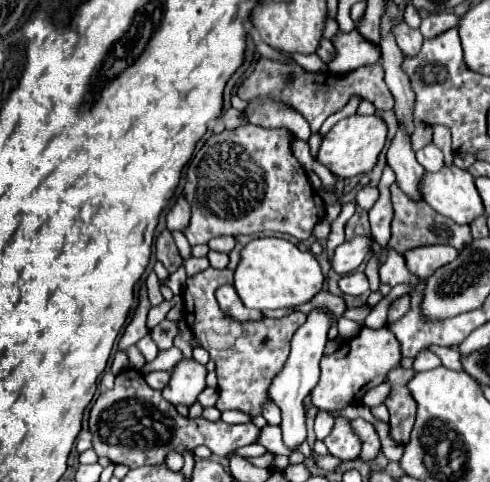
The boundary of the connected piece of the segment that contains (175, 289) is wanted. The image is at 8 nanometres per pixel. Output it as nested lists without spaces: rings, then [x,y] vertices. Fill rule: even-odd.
[[[182,264],[163,284],[167,285],[174,295],[182,295],[186,280],[187,275],[184,265]]]

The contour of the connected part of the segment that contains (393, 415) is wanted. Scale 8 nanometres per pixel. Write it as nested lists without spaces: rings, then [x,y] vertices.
[[[396,368],[388,376],[388,382],[392,382],[392,394],[386,398],[386,406],[390,412],[390,428],[392,438],[398,444],[408,444],[414,420],[416,420],[416,404],[412,402],[412,396],[408,394],[406,382],[414,376],[412,368]]]

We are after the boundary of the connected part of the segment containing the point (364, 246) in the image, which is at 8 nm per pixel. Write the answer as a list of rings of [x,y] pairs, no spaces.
[[[356,236],[356,238],[340,244],[334,250],[332,260],[330,260],[332,270],[340,276],[354,272],[362,264],[362,260],[370,252],[370,248],[372,248],[372,238],[368,238],[368,236]]]

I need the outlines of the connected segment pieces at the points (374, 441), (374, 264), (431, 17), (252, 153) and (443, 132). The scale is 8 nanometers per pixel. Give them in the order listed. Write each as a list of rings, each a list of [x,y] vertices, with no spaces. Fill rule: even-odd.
[[[356,418],[356,420],[352,420],[352,428],[356,430],[356,434],[360,434],[360,440],[362,440],[360,460],[370,462],[380,452],[380,438],[378,438],[374,426],[362,418]]]
[[[372,256],[372,260],[368,262],[368,266],[366,266],[364,272],[368,276],[370,290],[376,292],[378,286],[380,286],[380,280],[378,280],[378,258],[376,256]]]
[[[434,12],[434,14],[428,14],[424,20],[422,20],[422,26],[420,26],[420,32],[424,38],[432,38],[452,26],[458,24],[458,16],[452,14],[452,12]]]
[[[252,124],[214,134],[194,152],[186,168],[184,198],[192,210],[184,236],[192,246],[206,244],[216,236],[258,234],[264,230],[306,240],[326,214],[322,196],[310,186],[306,170],[290,150],[290,130],[268,130]]]
[[[432,126],[432,128],[434,128],[434,142],[436,142],[436,146],[440,146],[440,150],[444,152],[446,164],[452,164],[454,152],[452,152],[452,146],[450,146],[450,130],[446,126]]]

